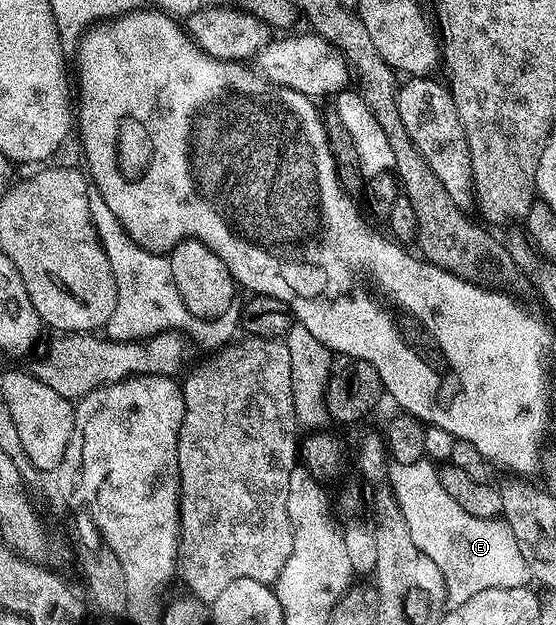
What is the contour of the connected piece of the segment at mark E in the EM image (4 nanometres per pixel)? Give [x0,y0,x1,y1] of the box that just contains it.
[387,459,529,605]

